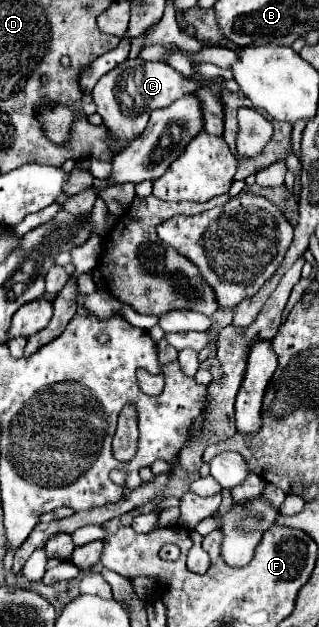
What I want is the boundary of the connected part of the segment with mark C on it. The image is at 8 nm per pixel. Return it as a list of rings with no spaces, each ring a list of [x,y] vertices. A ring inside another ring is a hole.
[[[128,59],[120,65],[116,65],[112,71],[102,75],[102,79],[92,89],[92,99],[98,107],[98,113],[104,119],[104,127],[108,129],[112,137],[110,151],[124,151],[130,141],[134,141],[138,135],[142,135],[148,117],[152,111],[168,107],[178,97],[198,91],[204,87],[202,81],[186,81],[178,71],[174,71],[166,63],[148,63],[142,59]],[[138,103],[138,105],[136,105]]]

